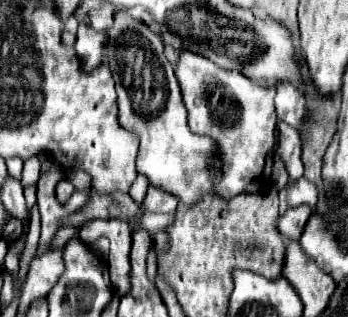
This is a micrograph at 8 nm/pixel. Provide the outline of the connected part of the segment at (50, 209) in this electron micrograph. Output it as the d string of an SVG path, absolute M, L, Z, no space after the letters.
M51 166L49 170L41 172L37 182L37 206L41 210L41 240L39 240L39 254L43 254L51 242L51 238L57 234L59 226L57 222L65 218L67 214L77 212L81 206L85 206L89 192L73 192L73 196L61 204L55 196L55 186L63 178L57 166Z

